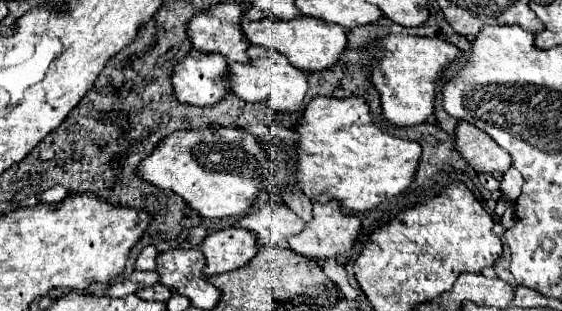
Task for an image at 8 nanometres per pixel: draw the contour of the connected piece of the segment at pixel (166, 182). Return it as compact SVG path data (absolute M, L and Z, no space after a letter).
M234 127L174 131L140 161L138 177L146 183L180 195L200 217L224 219L248 213L258 191L266 183L282 187L288 181L284 153L264 149L260 141Z

